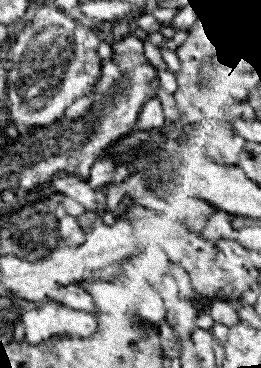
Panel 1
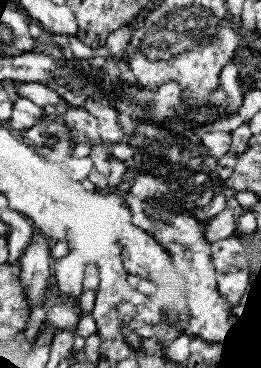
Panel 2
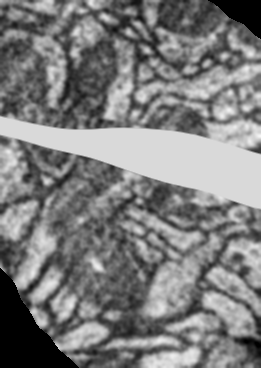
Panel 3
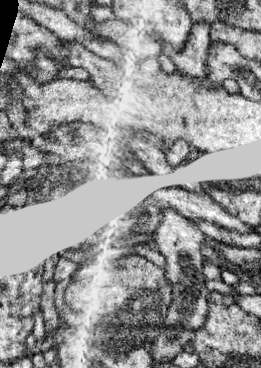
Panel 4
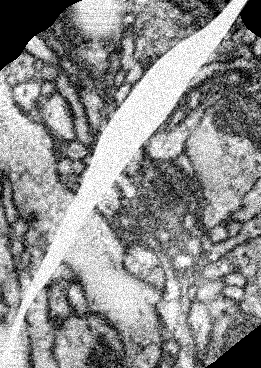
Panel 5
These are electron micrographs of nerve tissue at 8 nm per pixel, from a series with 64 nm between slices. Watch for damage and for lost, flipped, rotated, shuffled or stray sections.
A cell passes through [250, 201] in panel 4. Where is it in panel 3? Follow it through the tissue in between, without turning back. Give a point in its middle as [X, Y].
[64, 304]

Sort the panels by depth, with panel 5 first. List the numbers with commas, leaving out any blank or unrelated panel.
5, 4, 2, 1, 3

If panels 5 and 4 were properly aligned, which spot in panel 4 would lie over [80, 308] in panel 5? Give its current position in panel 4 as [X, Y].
[76, 74]

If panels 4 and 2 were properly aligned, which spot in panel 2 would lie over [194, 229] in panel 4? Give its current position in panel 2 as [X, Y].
[91, 106]

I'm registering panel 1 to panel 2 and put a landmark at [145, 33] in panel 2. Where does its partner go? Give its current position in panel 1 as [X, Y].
[23, 87]

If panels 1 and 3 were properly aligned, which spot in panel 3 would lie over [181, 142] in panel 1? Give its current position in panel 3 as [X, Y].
[175, 101]

